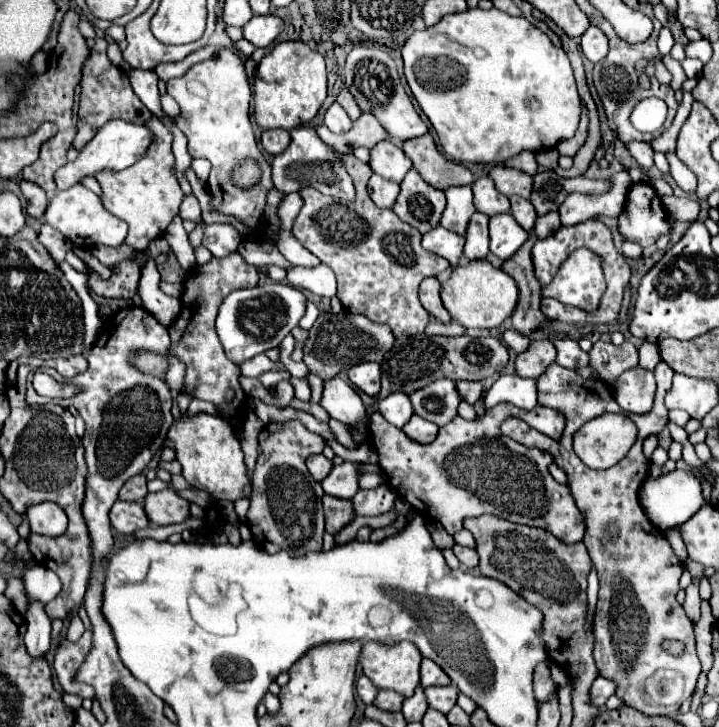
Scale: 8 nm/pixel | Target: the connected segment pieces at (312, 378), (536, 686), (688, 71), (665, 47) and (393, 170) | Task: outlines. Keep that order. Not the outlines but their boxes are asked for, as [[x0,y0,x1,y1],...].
[[307,373,323,403],[533,663,557,701],[681,59,703,79],[659,27,675,55],[369,139,411,183]]

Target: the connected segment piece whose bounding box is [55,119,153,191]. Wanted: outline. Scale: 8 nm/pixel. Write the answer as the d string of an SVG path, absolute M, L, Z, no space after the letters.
M111 119L79 151L79 157L73 163L67 163L65 167L61 167L61 171L57 171L55 183L57 183L59 191L61 191L61 189L69 189L75 183L79 183L81 177L95 175L101 169L117 169L117 171L127 169L147 153L151 141L153 141L153 131L147 125L133 125L133 123L127 123L127 121L121 121L121 119Z

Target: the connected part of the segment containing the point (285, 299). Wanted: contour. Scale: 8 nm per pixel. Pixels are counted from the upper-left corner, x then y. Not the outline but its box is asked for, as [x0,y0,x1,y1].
[217,283,305,365]

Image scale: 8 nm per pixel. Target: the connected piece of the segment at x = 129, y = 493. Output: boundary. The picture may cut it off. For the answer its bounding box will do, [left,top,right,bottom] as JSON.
[119,475,147,501]

